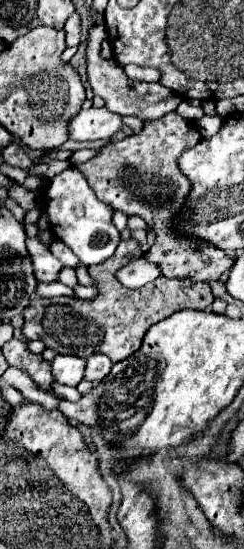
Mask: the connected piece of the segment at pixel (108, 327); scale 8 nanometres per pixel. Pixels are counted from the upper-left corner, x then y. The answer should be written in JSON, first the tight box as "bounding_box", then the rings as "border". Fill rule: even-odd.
{"bounding_box":[24,240,214,362],"border":[[[126,240],[120,242],[116,254],[110,260],[88,268],[90,276],[96,281],[94,287],[99,291],[96,300],[78,300],[66,296],[34,298],[34,302],[30,302],[30,306],[24,310],[24,336],[28,340],[42,340],[46,348],[58,354],[72,354],[80,358],[106,354],[112,362],[118,362],[128,358],[142,346],[142,338],[152,324],[158,324],[160,320],[184,308],[206,310],[208,306],[212,306],[214,296],[206,282],[168,280],[160,276],[144,288],[124,288],[116,278],[118,268],[122,268],[130,260],[136,260],[138,254],[138,242]],[[128,252],[134,252],[134,256],[128,256]]]}

